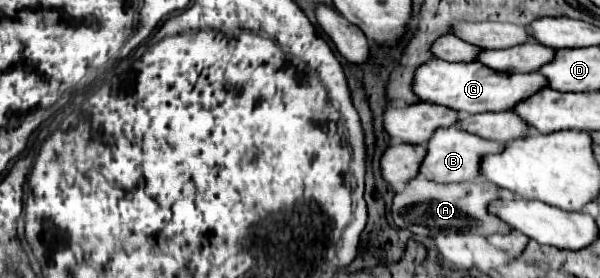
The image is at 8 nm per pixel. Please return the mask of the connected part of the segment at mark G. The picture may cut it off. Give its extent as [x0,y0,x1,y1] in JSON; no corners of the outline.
[414,58,548,114]

